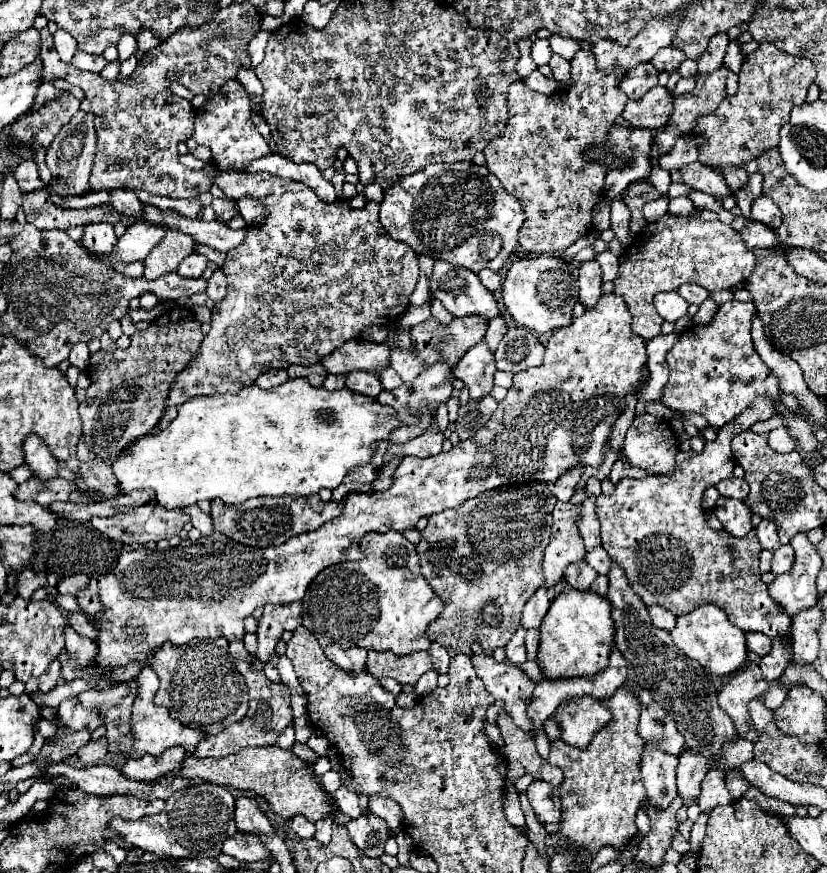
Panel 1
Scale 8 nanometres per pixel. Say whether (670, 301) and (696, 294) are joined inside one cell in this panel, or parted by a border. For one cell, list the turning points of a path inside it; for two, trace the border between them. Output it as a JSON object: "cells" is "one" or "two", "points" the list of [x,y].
{"cells":"two","points":[[676,291],[684,300],[686,300],[686,302],[688,302],[689,305]]}

